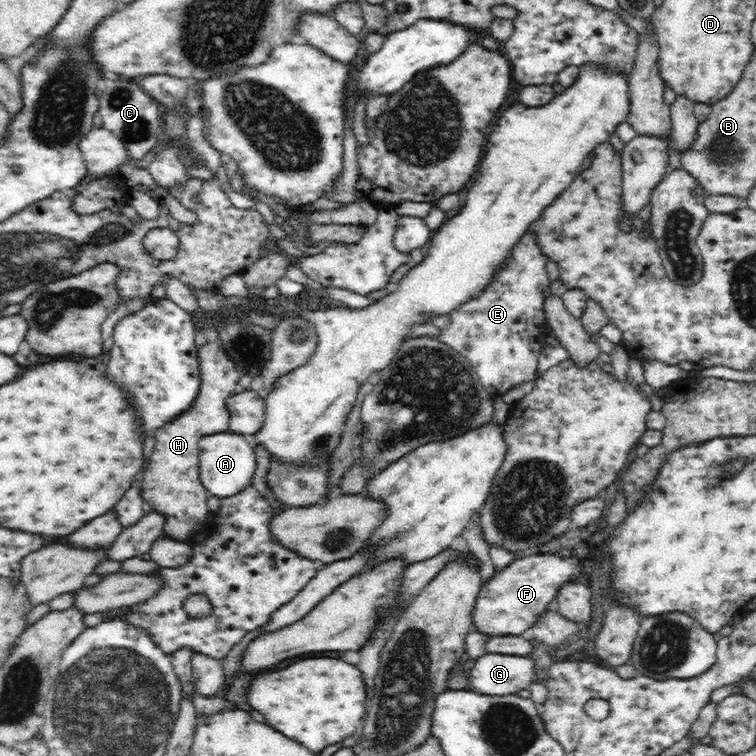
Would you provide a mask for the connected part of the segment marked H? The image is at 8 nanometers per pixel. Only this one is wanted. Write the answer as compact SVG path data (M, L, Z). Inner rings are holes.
M210 342L198 350L200 369L200 390L195 402L188 410L178 418L172 419L164 427L160 427L155 433L155 444L152 454L148 459L144 472L138 478L139 487L142 489L143 499L151 507L151 512L164 516L164 535L177 541L189 542L190 538L200 530L203 522L210 516L209 492L201 483L199 477L199 440L204 436L228 431L228 420L231 418L227 409L227 399L234 395L236 382L240 378L238 366L234 358L228 354L226 347L220 348L218 342Z

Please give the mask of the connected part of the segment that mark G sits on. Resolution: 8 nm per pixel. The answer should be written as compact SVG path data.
M493 652L479 656L469 674L473 689L490 696L512 695L538 680L534 661L529 656Z

